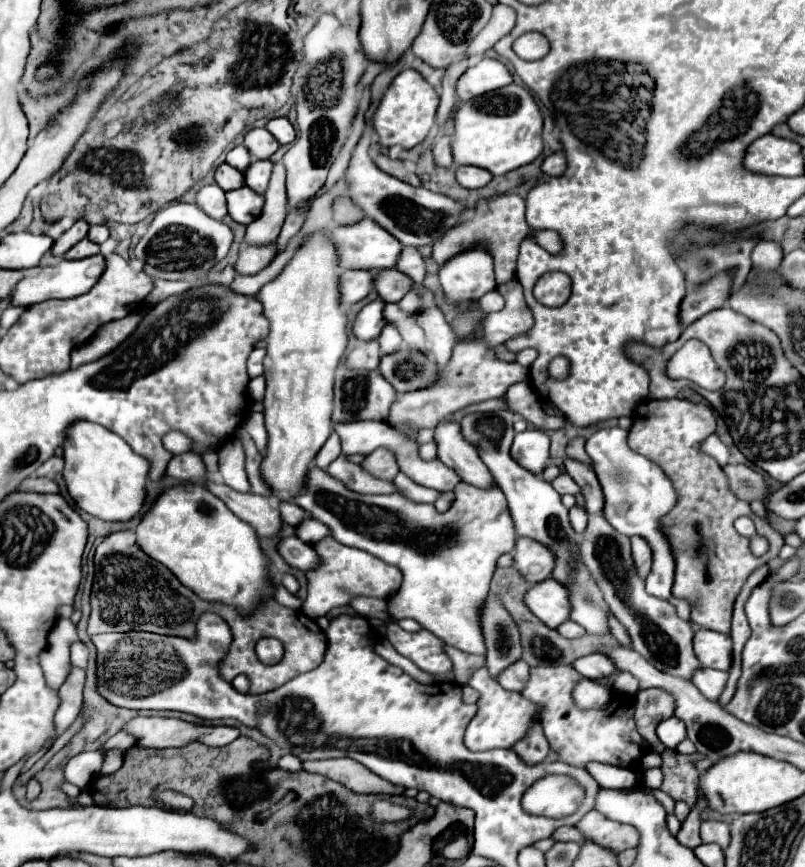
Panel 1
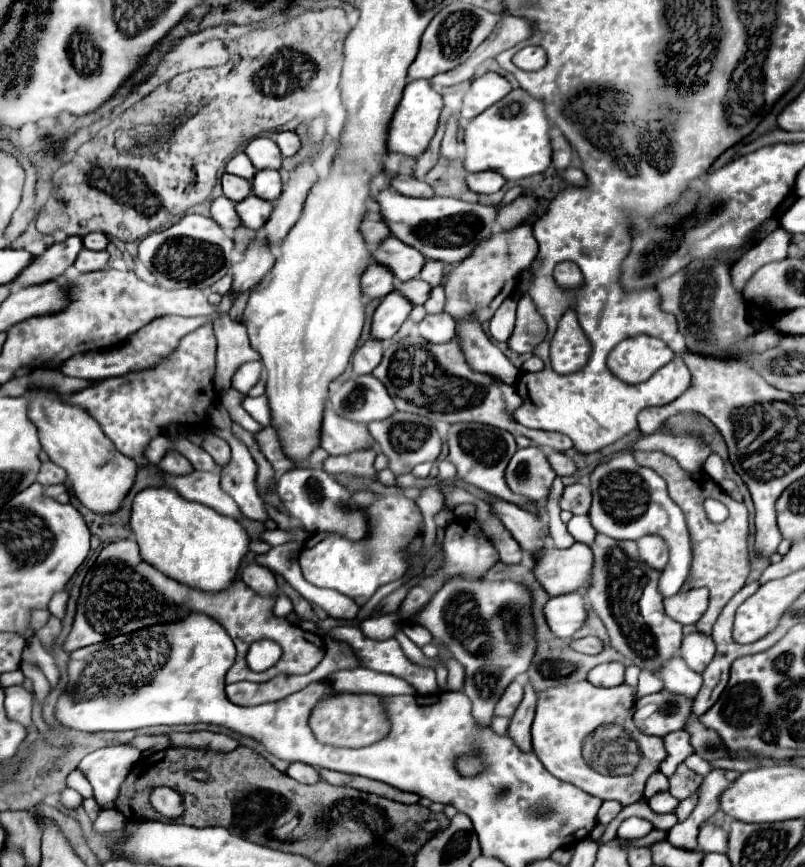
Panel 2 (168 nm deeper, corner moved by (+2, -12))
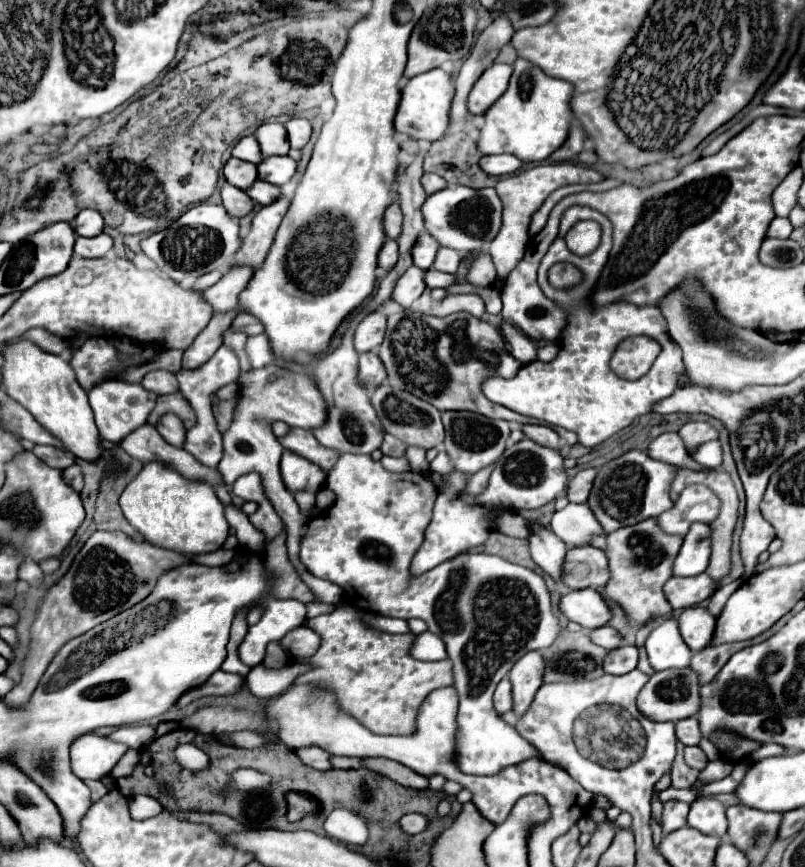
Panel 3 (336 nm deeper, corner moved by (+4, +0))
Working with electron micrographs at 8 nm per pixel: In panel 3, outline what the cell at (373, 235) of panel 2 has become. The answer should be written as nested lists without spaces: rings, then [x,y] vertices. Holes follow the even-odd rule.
[[[392,204],[390,208],[386,208],[384,230],[386,230],[388,238],[394,238],[394,240],[402,234],[402,210],[398,204]]]

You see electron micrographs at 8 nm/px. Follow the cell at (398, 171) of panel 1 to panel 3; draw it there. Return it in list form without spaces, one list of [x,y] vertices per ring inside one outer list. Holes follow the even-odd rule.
[[[424,174],[422,176],[422,186],[424,186],[426,194],[434,194],[434,192],[446,188],[448,182],[442,176],[438,176],[438,174]]]

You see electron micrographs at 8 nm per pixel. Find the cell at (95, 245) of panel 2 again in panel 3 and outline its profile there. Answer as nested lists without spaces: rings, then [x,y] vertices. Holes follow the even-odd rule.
[[[80,210],[72,222],[78,236],[98,236],[104,230],[104,218],[96,210]]]

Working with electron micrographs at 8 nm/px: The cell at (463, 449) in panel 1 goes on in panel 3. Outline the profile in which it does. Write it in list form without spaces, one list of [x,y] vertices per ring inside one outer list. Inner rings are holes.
[[[532,526],[530,534],[530,552],[532,560],[546,572],[550,574],[556,582],[562,580],[564,576],[564,562],[566,562],[566,544],[558,542],[550,530],[542,526]]]

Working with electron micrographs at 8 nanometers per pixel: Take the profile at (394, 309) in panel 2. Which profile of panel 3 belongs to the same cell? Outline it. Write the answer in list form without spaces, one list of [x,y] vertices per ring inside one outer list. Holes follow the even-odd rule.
[[[412,266],[398,280],[398,284],[396,284],[394,292],[392,292],[392,300],[398,302],[402,308],[410,308],[412,302],[416,298],[420,298],[424,288],[426,288],[426,284],[424,284],[424,270],[420,270],[418,266]]]

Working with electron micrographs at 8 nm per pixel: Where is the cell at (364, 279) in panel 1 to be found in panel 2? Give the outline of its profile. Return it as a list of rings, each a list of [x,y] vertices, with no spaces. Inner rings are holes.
[[[370,264],[360,276],[360,288],[362,296],[366,296],[368,300],[382,298],[394,290],[394,276],[388,268],[380,264]]]

